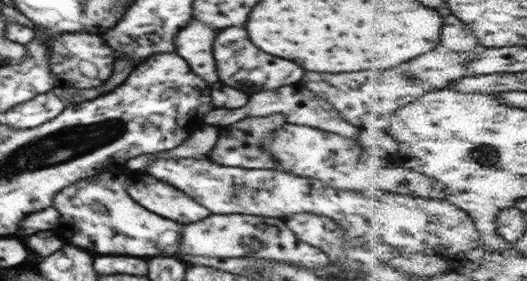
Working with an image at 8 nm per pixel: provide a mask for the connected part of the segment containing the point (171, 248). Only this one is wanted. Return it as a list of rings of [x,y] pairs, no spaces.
[[[95,172],[91,177],[84,178],[67,186],[64,190],[54,195],[53,207],[62,216],[62,222],[70,226],[72,232],[76,232],[72,236],[74,244],[84,246],[86,250],[98,252],[98,254],[120,254],[120,256],[172,256],[178,252],[180,248],[180,232],[182,232],[182,224],[174,222],[174,220],[166,220],[162,216],[156,216],[154,212],[148,212],[146,208],[142,208],[132,197],[126,192],[125,182],[128,174],[122,172]]]

